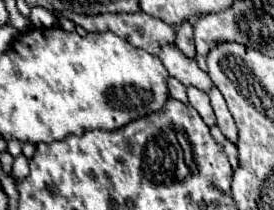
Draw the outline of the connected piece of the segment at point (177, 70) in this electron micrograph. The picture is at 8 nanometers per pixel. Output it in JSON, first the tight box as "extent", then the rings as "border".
{"extent":[159,45,213,93],"border":[[[163,45],[161,53],[159,53],[159,59],[163,61],[169,75],[179,79],[185,87],[193,85],[193,87],[197,87],[197,89],[201,89],[205,93],[211,91],[213,81],[209,79],[209,75],[199,69],[195,59],[185,57],[175,45]]]}

